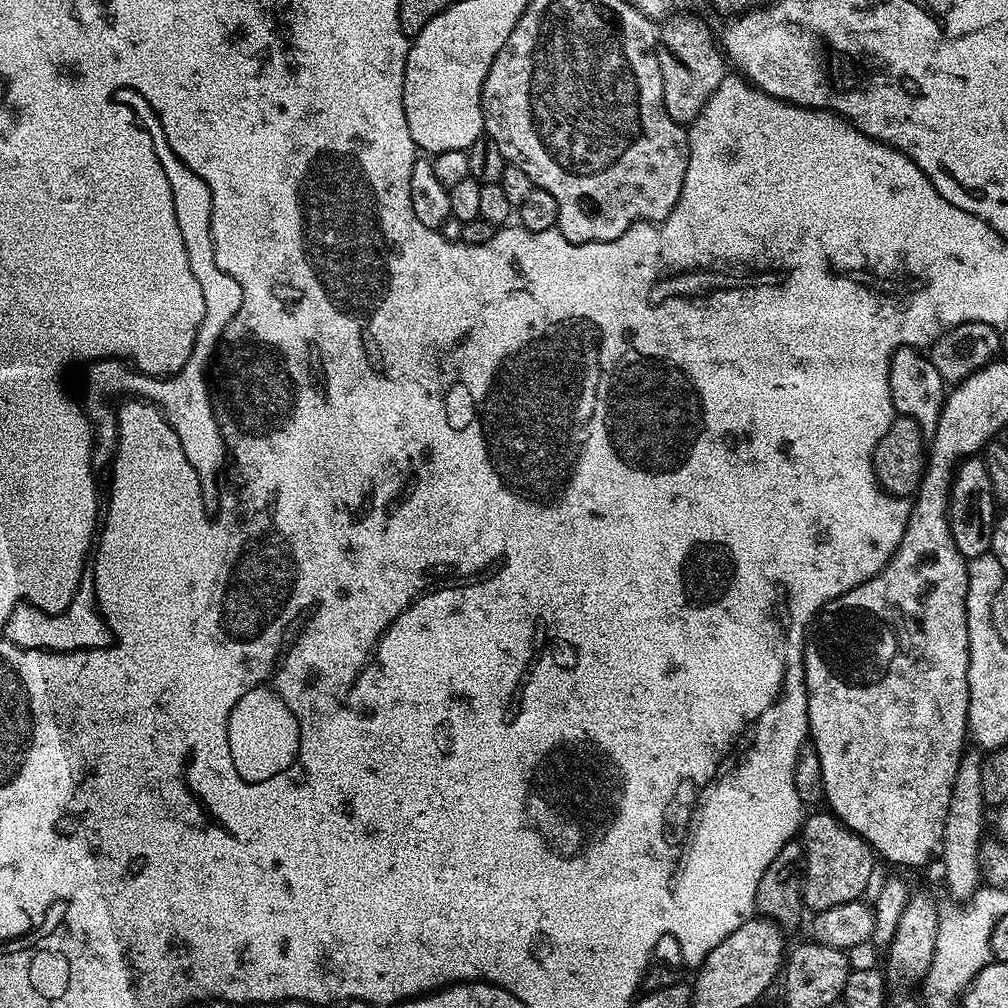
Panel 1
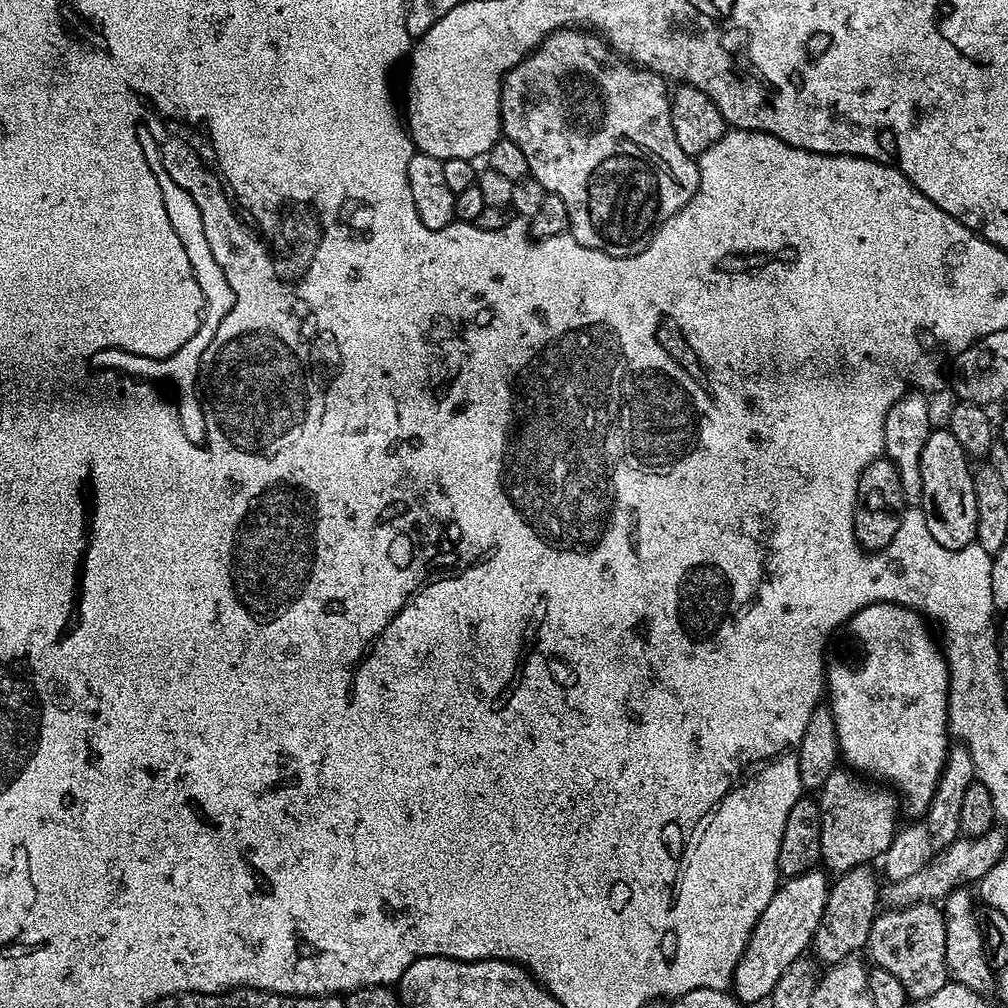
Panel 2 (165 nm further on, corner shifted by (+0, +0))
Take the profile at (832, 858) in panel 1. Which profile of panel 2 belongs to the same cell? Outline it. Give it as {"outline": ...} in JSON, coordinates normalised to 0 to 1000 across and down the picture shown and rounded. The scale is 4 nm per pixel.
{"outline":[[[831,760],[825,765],[823,772],[819,772],[819,776],[812,784],[812,797],[813,853],[822,866],[842,865],[856,857],[864,858],[865,853],[872,854],[890,827],[890,787],[884,781],[854,772],[840,761]]]}

